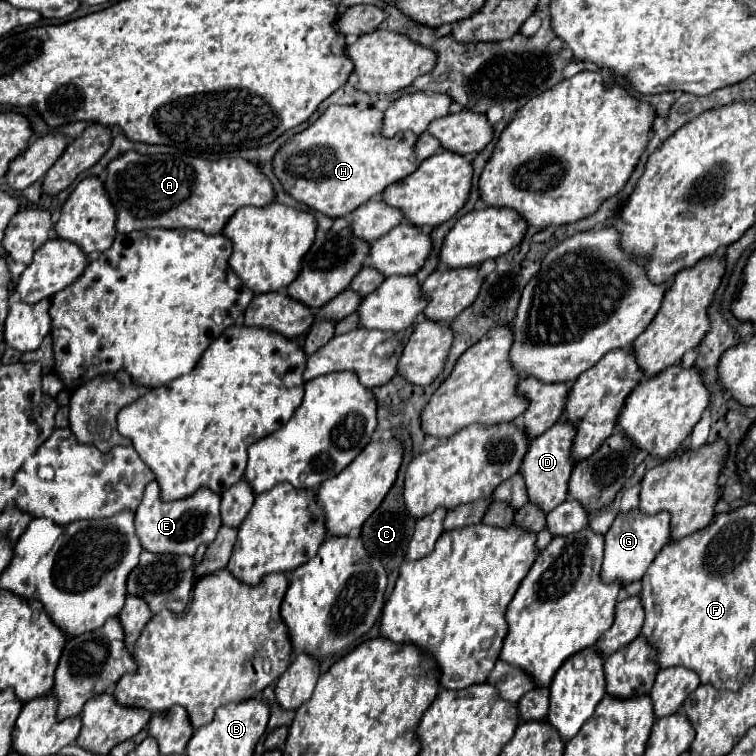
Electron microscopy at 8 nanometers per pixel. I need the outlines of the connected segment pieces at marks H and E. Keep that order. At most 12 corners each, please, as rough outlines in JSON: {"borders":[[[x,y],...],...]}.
{"borders":[[[329,105],[281,147],[297,201],[345,217],[419,167],[417,135]],[[149,483],[135,527],[151,553],[195,555],[221,527],[221,495],[161,501]]]}

